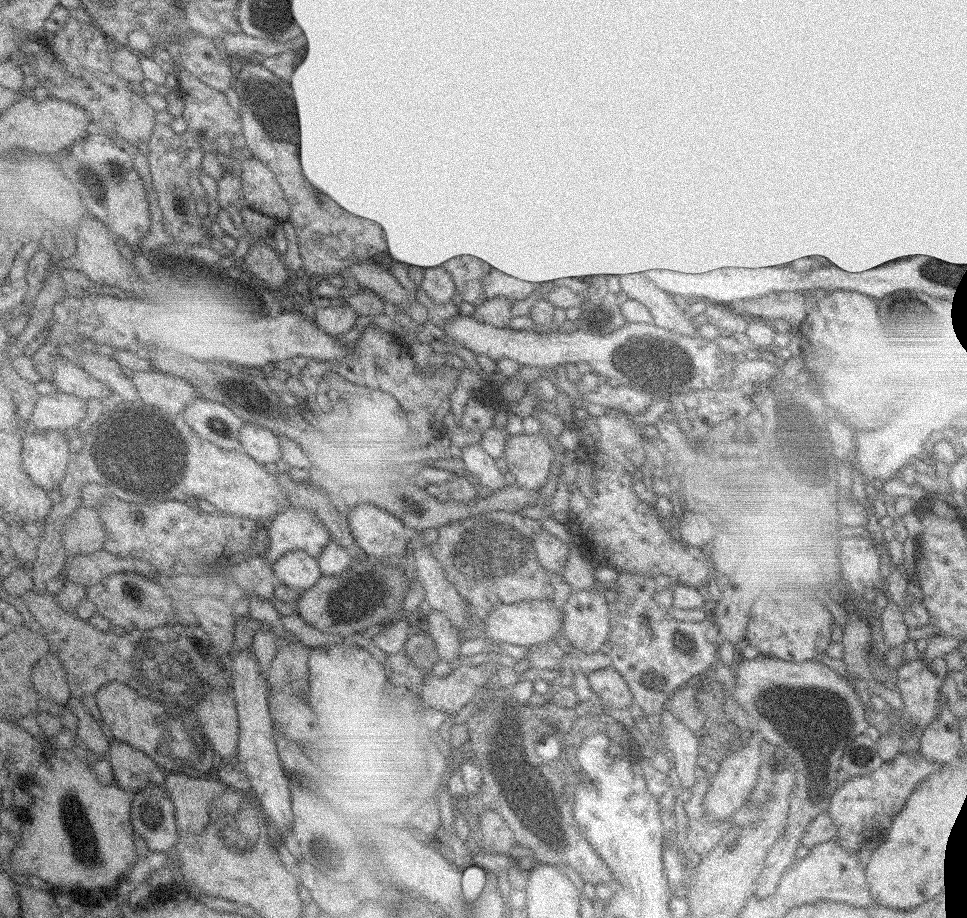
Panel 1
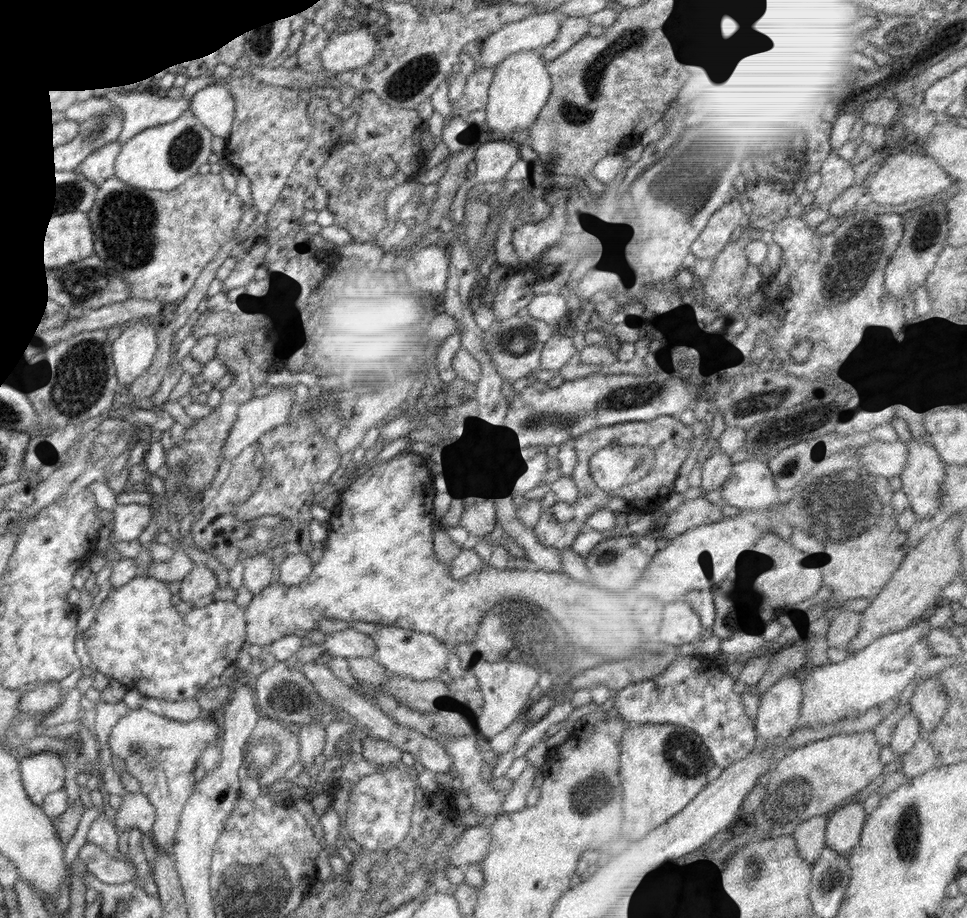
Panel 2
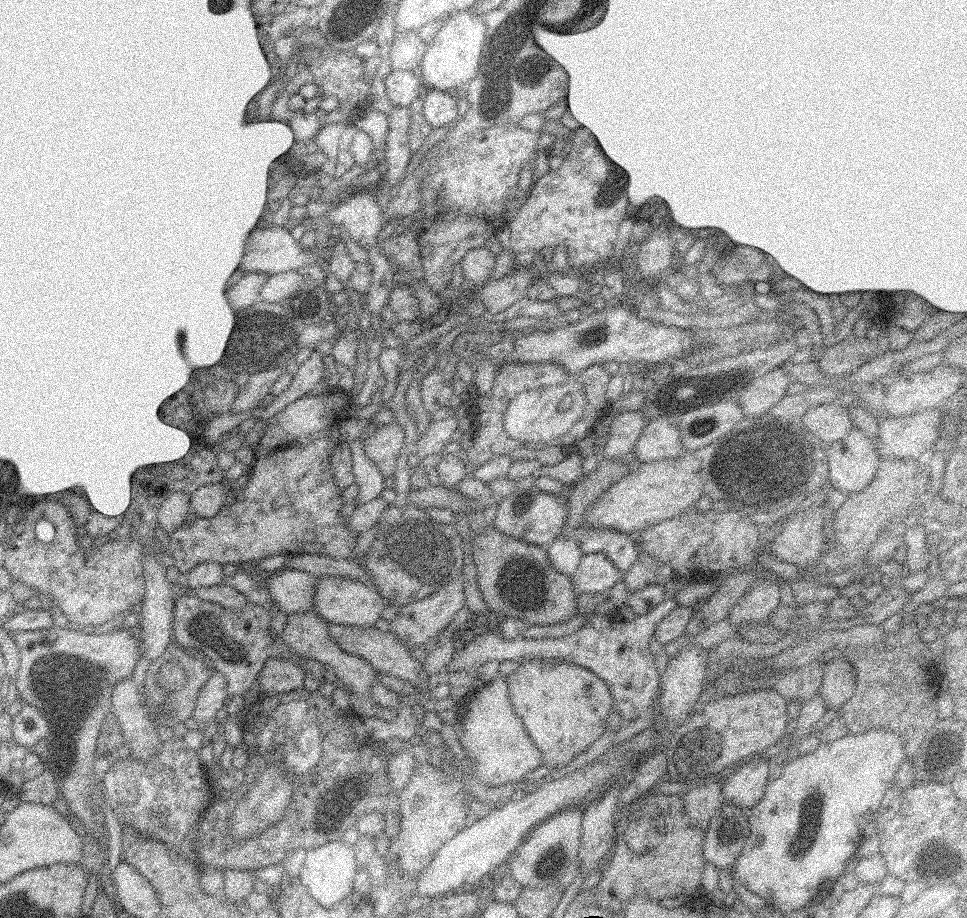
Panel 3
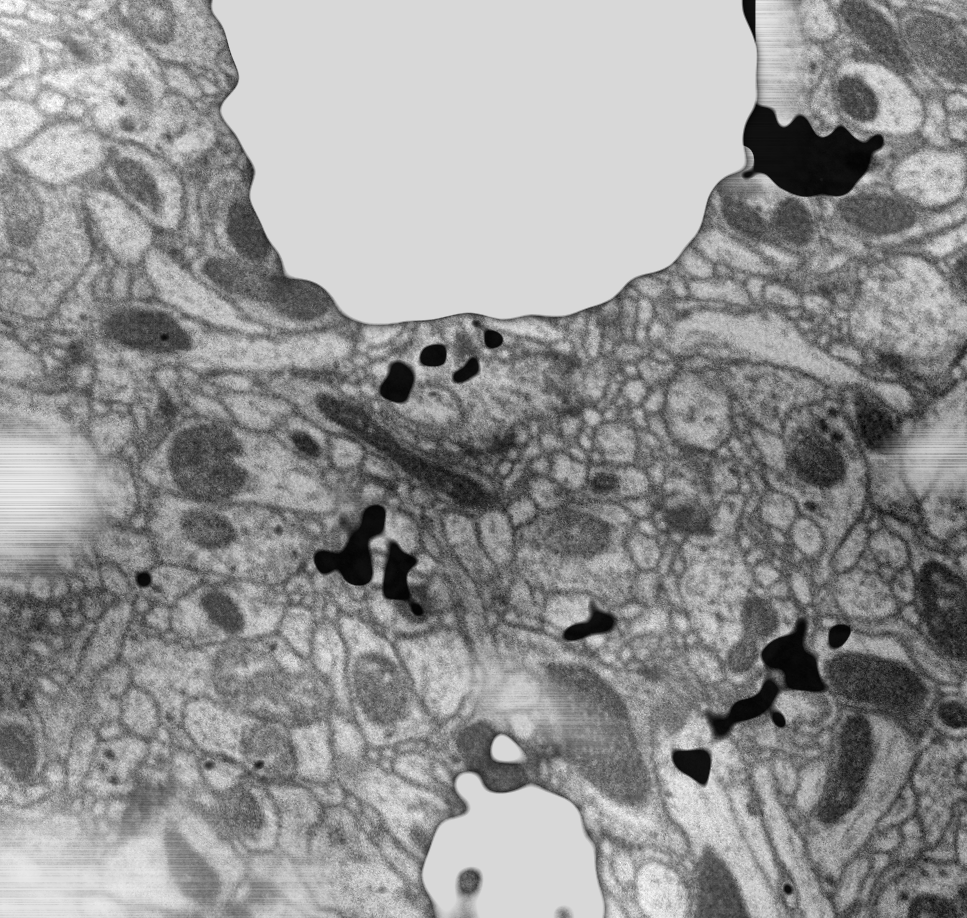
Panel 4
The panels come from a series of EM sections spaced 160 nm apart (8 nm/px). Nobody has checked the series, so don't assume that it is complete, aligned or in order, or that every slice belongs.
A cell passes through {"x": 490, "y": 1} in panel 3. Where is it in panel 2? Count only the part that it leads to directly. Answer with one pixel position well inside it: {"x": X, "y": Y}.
{"x": 574, "y": 29}

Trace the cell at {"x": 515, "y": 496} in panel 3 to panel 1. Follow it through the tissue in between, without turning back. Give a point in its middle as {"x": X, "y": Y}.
{"x": 384, "y": 537}

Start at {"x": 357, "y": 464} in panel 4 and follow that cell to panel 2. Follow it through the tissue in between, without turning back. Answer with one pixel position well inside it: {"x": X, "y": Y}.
{"x": 749, "y": 487}

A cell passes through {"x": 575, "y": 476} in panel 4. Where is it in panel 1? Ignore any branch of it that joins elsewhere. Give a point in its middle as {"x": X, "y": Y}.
{"x": 483, "y": 469}

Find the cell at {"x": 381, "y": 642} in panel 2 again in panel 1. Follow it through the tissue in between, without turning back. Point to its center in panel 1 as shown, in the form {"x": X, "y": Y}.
{"x": 527, "y": 624}

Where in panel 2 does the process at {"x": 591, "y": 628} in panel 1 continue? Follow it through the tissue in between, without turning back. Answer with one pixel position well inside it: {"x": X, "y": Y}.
{"x": 351, "y": 644}

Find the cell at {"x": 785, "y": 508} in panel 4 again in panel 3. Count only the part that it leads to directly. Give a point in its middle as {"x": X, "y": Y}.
{"x": 205, "y": 501}

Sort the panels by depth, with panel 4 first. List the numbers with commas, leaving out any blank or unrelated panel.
4, 1, 3, 2

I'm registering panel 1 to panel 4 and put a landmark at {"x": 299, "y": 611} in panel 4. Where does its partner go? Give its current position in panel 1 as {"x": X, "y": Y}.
{"x": 221, "y": 605}

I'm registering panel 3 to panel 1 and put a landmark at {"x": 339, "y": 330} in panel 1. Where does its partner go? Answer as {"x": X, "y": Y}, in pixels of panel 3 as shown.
{"x": 567, "y": 329}

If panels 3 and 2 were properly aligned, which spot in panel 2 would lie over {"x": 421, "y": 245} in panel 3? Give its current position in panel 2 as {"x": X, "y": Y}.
{"x": 484, "y": 305}

